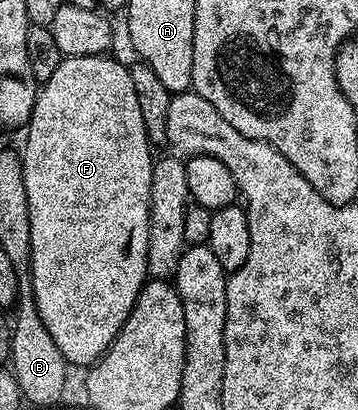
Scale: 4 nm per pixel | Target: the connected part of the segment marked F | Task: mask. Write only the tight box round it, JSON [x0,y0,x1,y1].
[20,54,156,368]

